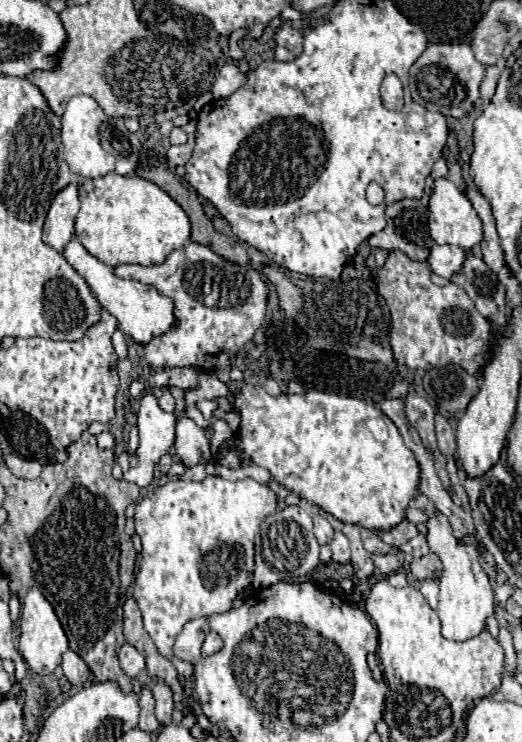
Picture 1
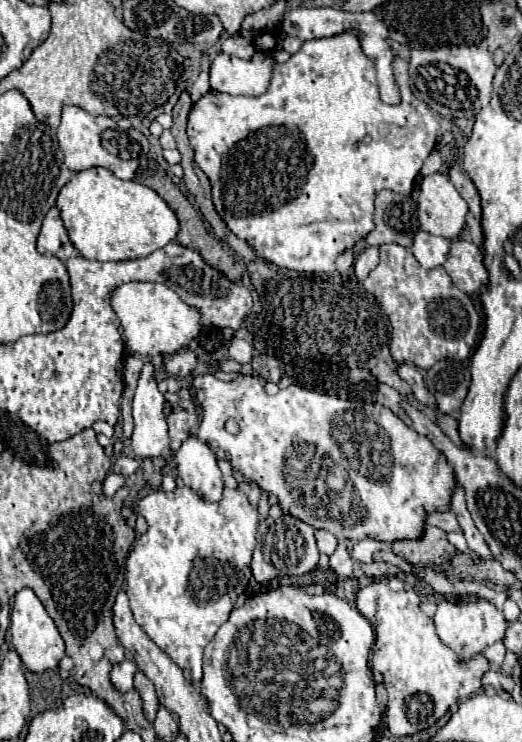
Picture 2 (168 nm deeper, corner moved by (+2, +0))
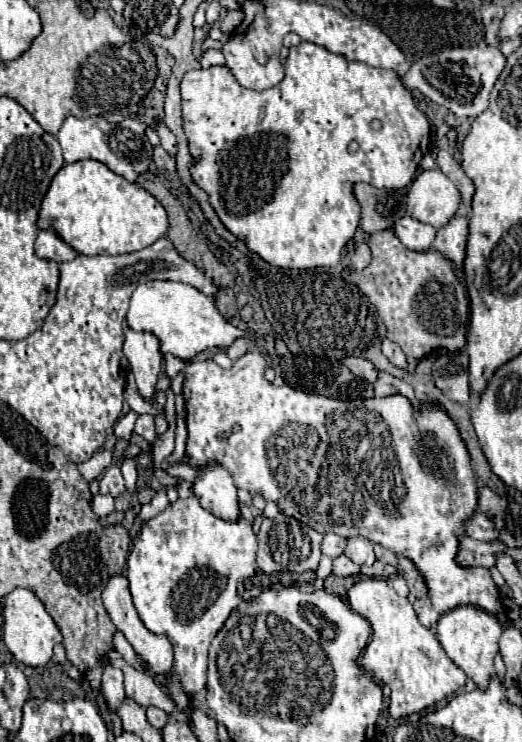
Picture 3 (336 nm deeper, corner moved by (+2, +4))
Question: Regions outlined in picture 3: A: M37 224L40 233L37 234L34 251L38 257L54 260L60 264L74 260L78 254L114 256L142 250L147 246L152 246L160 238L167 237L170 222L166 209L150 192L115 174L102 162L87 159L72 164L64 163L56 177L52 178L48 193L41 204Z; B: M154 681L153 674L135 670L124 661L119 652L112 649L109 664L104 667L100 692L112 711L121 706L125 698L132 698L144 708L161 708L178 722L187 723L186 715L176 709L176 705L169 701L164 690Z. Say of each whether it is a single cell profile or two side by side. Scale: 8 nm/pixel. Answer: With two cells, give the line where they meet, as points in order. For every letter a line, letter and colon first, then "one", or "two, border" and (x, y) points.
A: two, border (40, 229), (51, 227), (78, 253)
B: two, border (109, 663), (118, 667), (123, 673), (124, 692), (127, 697)

